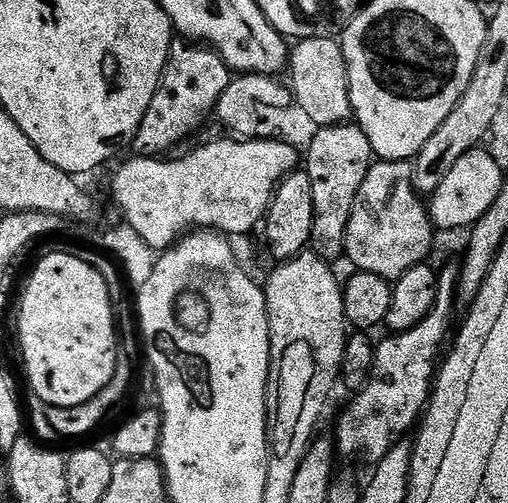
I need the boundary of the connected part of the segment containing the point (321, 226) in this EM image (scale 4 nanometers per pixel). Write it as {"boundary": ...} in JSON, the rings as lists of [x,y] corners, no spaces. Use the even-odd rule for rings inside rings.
{"boundary":[[[355,123],[343,125],[327,125],[316,130],[317,134],[309,141],[309,150],[303,153],[303,169],[311,179],[311,195],[315,203],[315,223],[311,227],[311,249],[318,253],[324,261],[337,263],[345,257],[345,240],[347,239],[347,223],[351,219],[351,207],[355,207],[355,195],[359,195],[359,187],[363,187],[363,179],[367,179],[367,171],[375,164],[373,148],[363,135],[363,131]]]}

